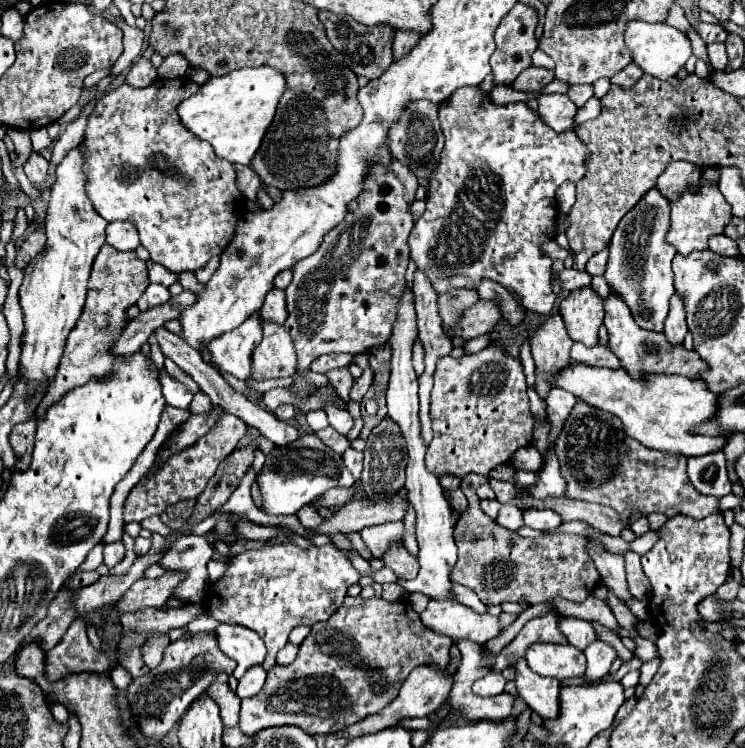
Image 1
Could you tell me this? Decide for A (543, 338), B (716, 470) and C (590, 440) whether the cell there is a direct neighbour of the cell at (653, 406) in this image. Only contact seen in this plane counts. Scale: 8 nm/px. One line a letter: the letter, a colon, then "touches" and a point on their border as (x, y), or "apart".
A: touches (557, 372)
B: touches (705, 454)
C: touches (628, 434)

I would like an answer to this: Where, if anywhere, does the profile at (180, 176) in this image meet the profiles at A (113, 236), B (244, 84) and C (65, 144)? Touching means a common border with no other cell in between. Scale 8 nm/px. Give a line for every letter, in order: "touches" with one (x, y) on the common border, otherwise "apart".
A: touches (133, 225)
B: touches (195, 134)
C: touches (86, 124)

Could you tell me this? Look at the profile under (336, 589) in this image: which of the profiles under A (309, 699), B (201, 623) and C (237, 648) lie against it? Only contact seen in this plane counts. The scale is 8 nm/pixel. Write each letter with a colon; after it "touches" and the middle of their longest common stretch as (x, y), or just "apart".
A: touches (331, 614)
B: touches (213, 616)
C: touches (254, 632)

